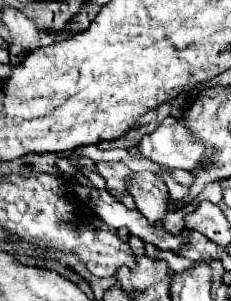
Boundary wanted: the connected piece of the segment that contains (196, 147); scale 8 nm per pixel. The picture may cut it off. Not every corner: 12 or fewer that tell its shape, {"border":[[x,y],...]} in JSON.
{"border":[[182,121],[156,127],[136,147],[168,169],[194,171],[204,145]]}

